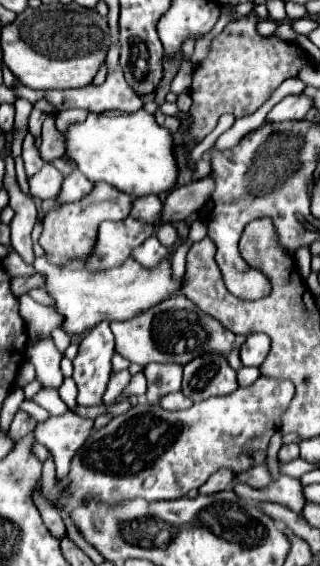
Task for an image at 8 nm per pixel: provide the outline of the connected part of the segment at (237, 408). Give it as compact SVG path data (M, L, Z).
M260 377L250 387L238 387L230 395L204 399L184 411L166 411L160 405L138 403L128 413L114 417L106 427L94 431L76 451L70 465L70 483L66 491L80 493L82 499L96 499L106 505L118 505L138 497L146 501L168 501L184 497L190 489L200 489L206 479L222 467L230 467L238 473L254 465L262 465L266 459L268 441L278 431L282 411L286 411L292 397L294 385L290 381Z

